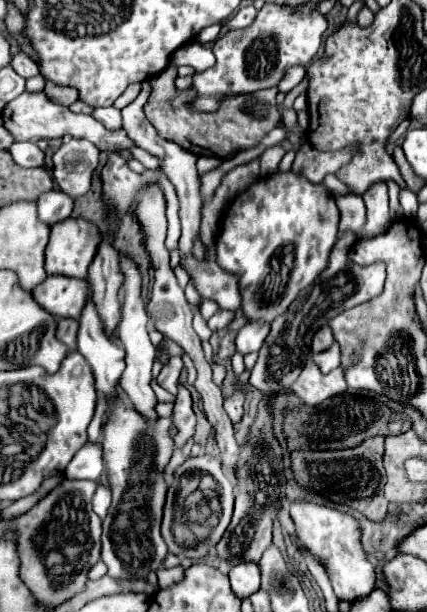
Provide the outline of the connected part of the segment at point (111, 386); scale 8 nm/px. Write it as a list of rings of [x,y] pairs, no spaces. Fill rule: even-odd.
[[[91,295],[81,309],[77,339],[77,351],[81,351],[95,373],[97,391],[115,397],[115,385],[125,367],[125,349],[107,337]]]

